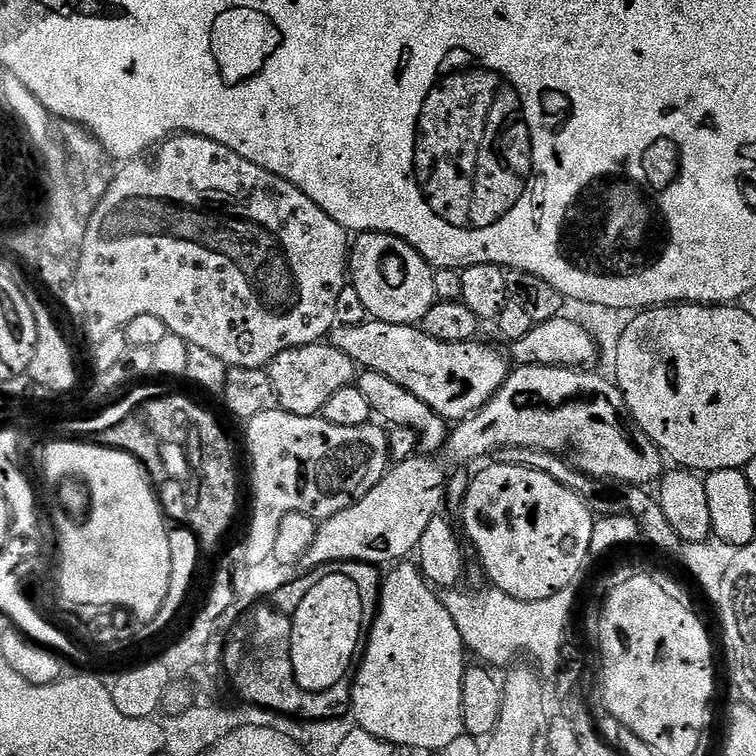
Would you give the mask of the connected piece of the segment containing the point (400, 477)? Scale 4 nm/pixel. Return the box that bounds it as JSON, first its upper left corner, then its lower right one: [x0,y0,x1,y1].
[305,454,450,567]

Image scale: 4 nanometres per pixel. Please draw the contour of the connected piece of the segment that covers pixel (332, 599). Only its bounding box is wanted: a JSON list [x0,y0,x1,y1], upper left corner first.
[290,573,366,692]

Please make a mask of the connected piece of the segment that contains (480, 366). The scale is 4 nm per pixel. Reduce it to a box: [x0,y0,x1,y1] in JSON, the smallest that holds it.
[330,319,509,422]

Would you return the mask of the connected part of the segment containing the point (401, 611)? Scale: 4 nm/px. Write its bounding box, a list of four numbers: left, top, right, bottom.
[350,562,466,753]

